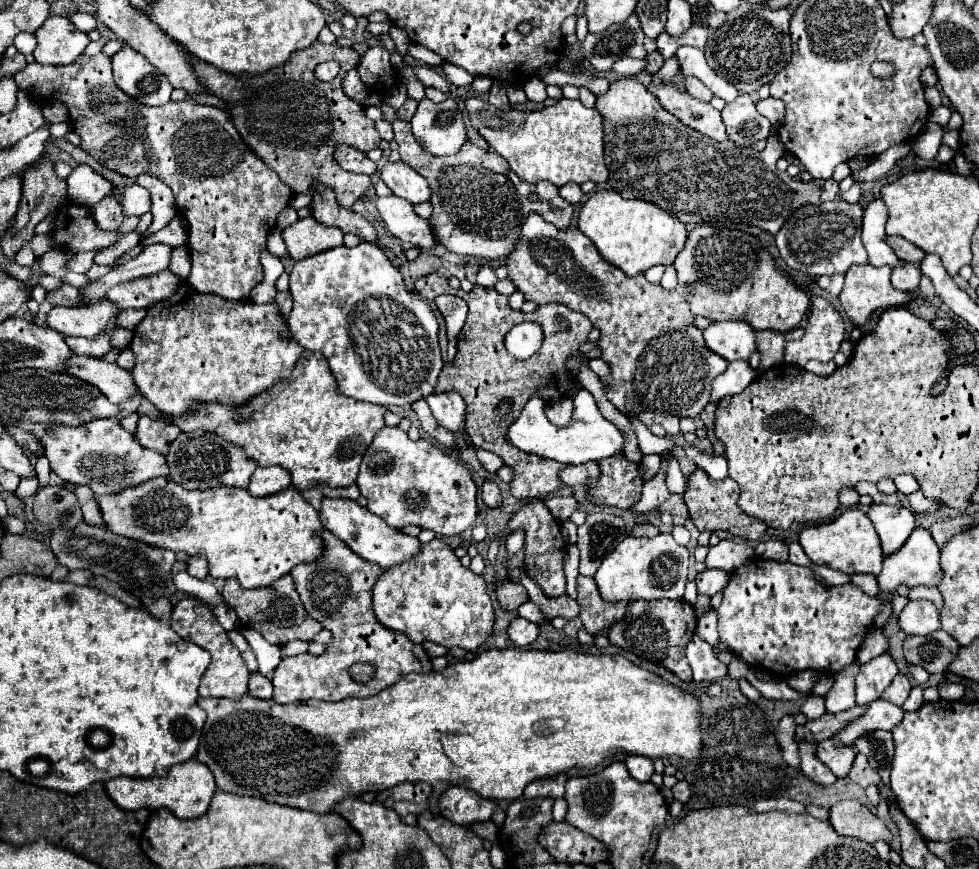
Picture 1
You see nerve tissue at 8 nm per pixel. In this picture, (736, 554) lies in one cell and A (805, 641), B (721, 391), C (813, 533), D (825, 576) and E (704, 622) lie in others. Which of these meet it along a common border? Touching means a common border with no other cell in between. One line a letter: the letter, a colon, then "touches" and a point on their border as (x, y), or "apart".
A: touches (743, 563)
B: apart
C: apart
D: apart
E: apart

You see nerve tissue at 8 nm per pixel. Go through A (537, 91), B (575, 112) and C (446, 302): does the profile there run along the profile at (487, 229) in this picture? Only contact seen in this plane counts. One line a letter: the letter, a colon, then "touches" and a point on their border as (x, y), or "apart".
A: apart
B: touches (519, 175)
C: apart

